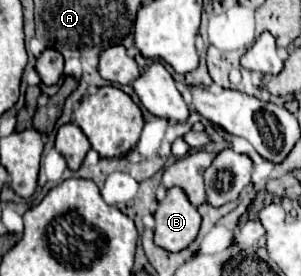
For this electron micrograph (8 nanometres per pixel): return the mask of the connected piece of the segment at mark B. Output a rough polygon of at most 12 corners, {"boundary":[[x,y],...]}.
{"boundary":[[180,187],[154,213],[154,243],[182,251],[200,229],[200,213]]}

